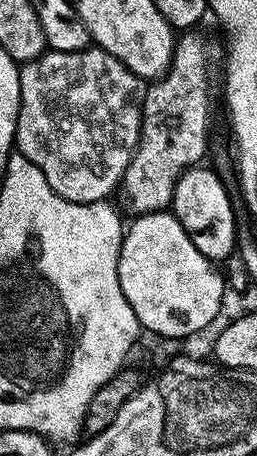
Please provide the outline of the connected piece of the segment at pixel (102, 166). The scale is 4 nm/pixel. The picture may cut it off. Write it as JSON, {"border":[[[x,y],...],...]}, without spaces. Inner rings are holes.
{"border":[[[103,49],[47,52],[21,70],[22,107],[16,150],[41,168],[49,187],[69,203],[102,204],[122,186],[143,129],[146,82]]]}

